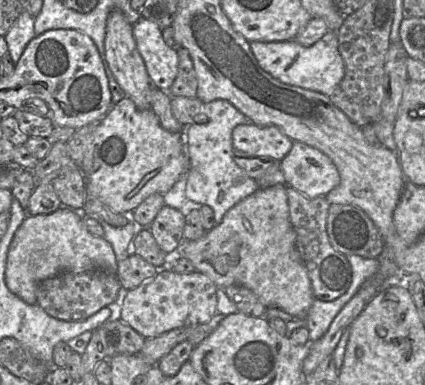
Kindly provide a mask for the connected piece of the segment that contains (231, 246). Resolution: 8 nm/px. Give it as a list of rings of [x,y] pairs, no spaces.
[[[287,185],[259,189],[239,202],[223,217],[219,225],[197,241],[182,241],[177,256],[191,261],[195,271],[208,276],[218,288],[241,285],[253,291],[259,301],[268,307],[277,307],[295,318],[305,318],[315,296],[307,269],[296,248],[296,232],[290,222]]]

